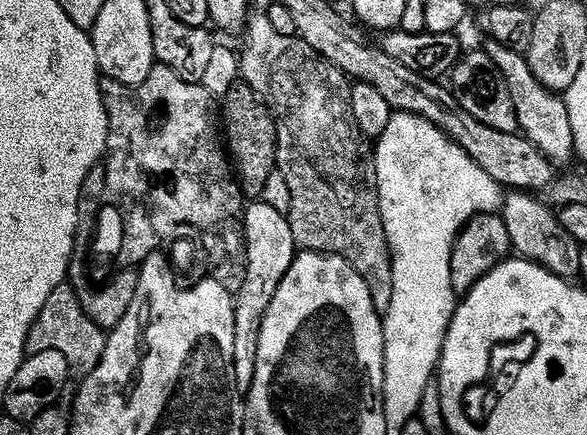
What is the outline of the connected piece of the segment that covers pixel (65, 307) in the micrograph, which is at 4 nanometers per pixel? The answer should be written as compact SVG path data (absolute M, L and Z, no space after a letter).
M64 285L49 293L49 301L45 301L45 309L33 321L27 338L27 355L36 355L46 351L56 351L67 359L67 369L76 380L86 379L97 365L101 365L101 357L105 357L105 345L108 332L102 331L85 313L74 287Z

